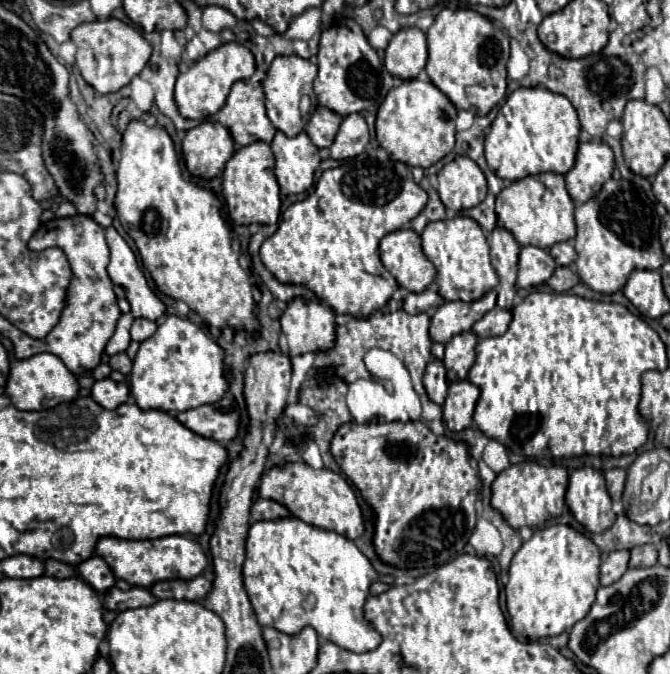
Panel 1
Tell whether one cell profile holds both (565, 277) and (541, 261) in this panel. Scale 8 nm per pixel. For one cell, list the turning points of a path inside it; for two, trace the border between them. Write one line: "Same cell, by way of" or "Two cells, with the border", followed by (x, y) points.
Two cells, with the border (546, 284), (548, 282), (548, 279), (550, 279), (550, 277), (553, 275), (553, 272), (555, 271), (555, 268), (557, 266)

